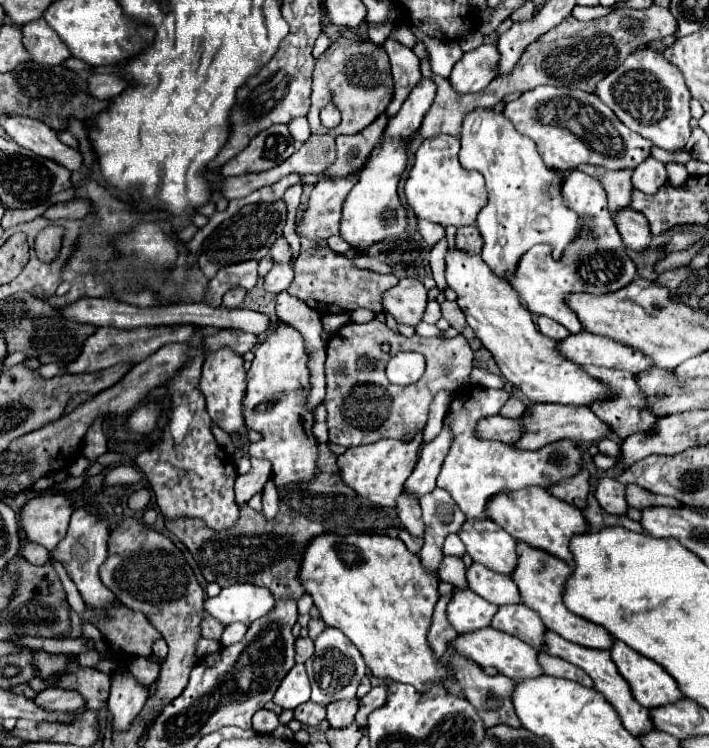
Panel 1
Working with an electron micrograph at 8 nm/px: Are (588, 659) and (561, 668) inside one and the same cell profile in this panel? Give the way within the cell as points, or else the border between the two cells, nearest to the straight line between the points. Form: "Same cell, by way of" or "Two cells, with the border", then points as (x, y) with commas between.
Two cells, with the border (538, 653), (546, 652), (551, 656), (556, 656), (567, 660), (571, 664), (575, 664), (575, 666), (584, 670), (591, 677), (593, 681), (592, 687)

